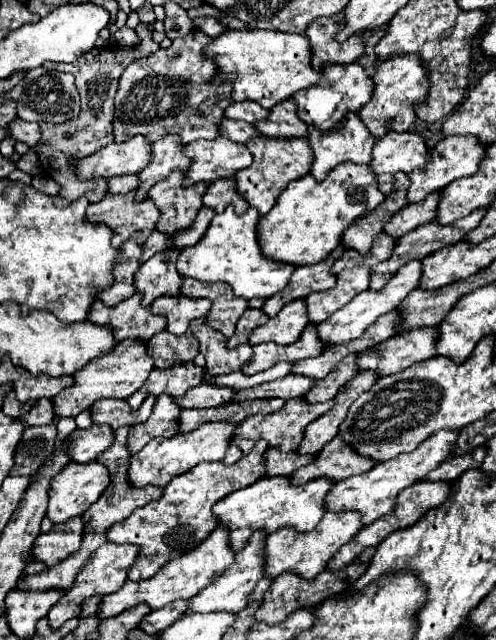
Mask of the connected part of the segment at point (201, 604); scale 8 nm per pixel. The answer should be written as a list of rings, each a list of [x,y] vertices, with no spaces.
[[[257,530],[255,534],[251,534],[249,544],[245,546],[245,550],[237,552],[235,562],[215,582],[211,582],[211,586],[207,586],[203,594],[197,594],[195,598],[189,600],[189,612],[219,612],[219,610],[241,612],[247,606],[247,598],[251,596],[255,584],[265,576],[265,564],[263,564],[267,546],[265,540],[267,540],[265,530]]]

